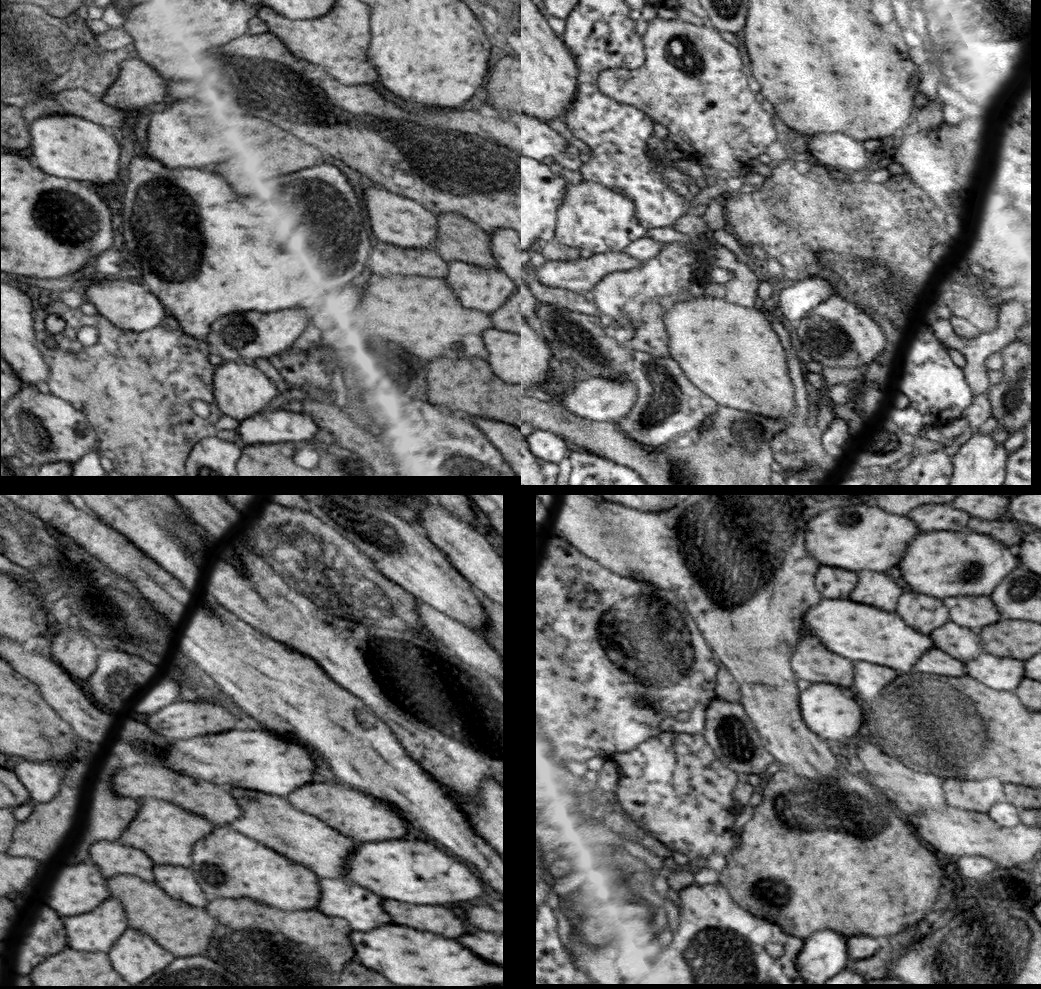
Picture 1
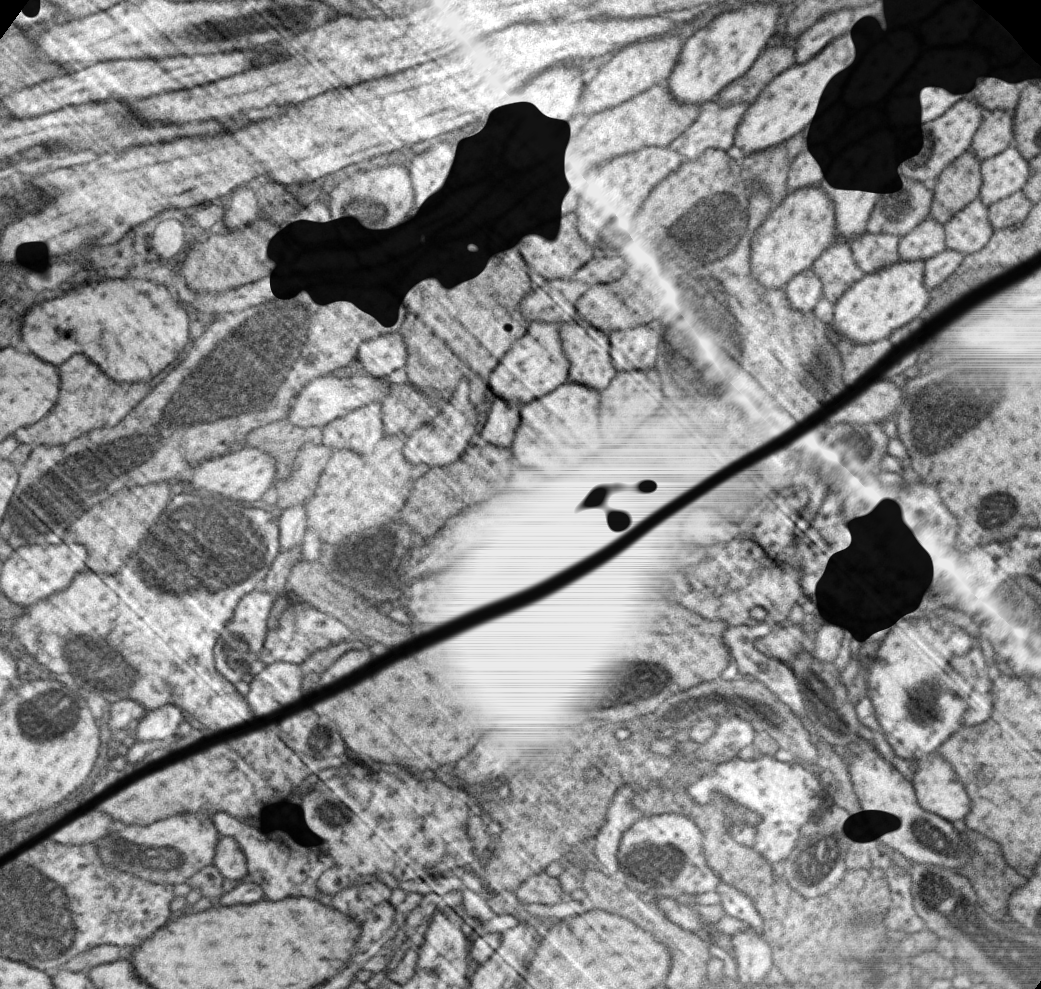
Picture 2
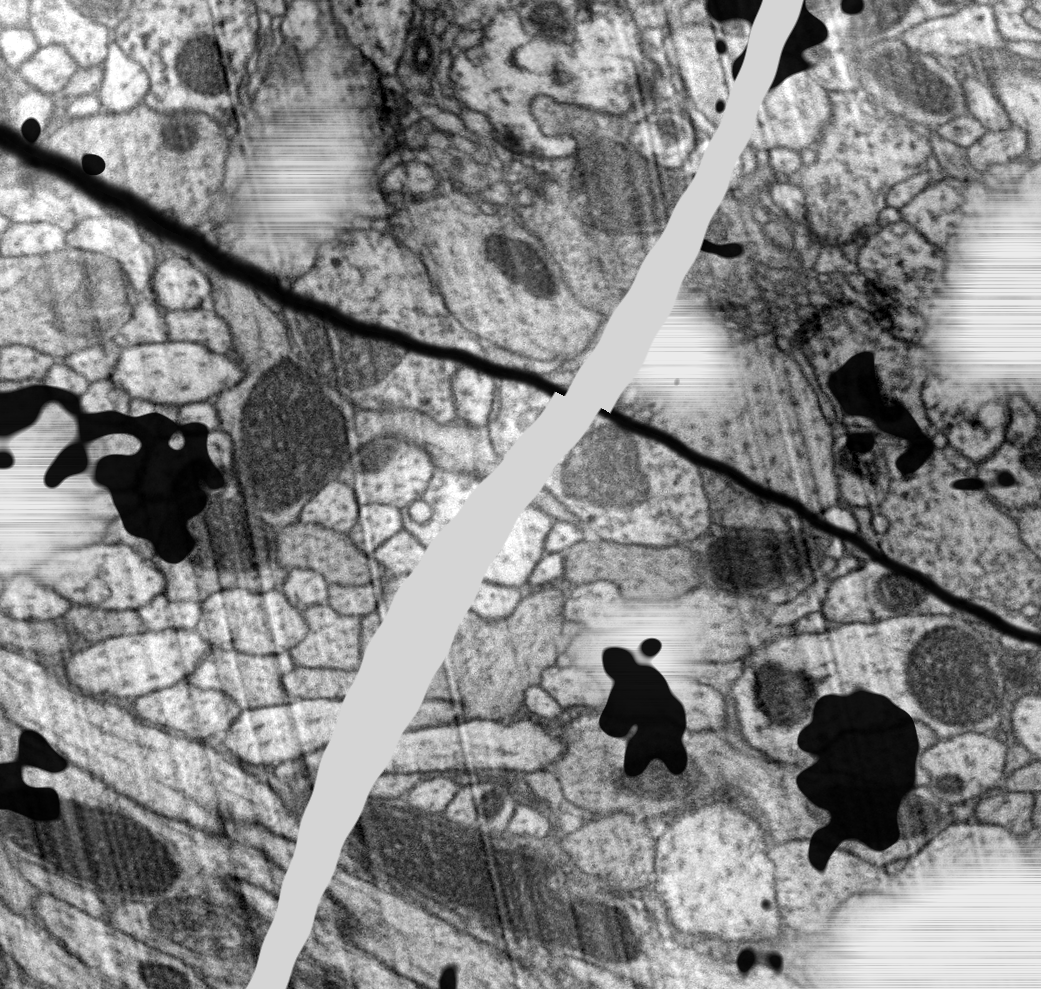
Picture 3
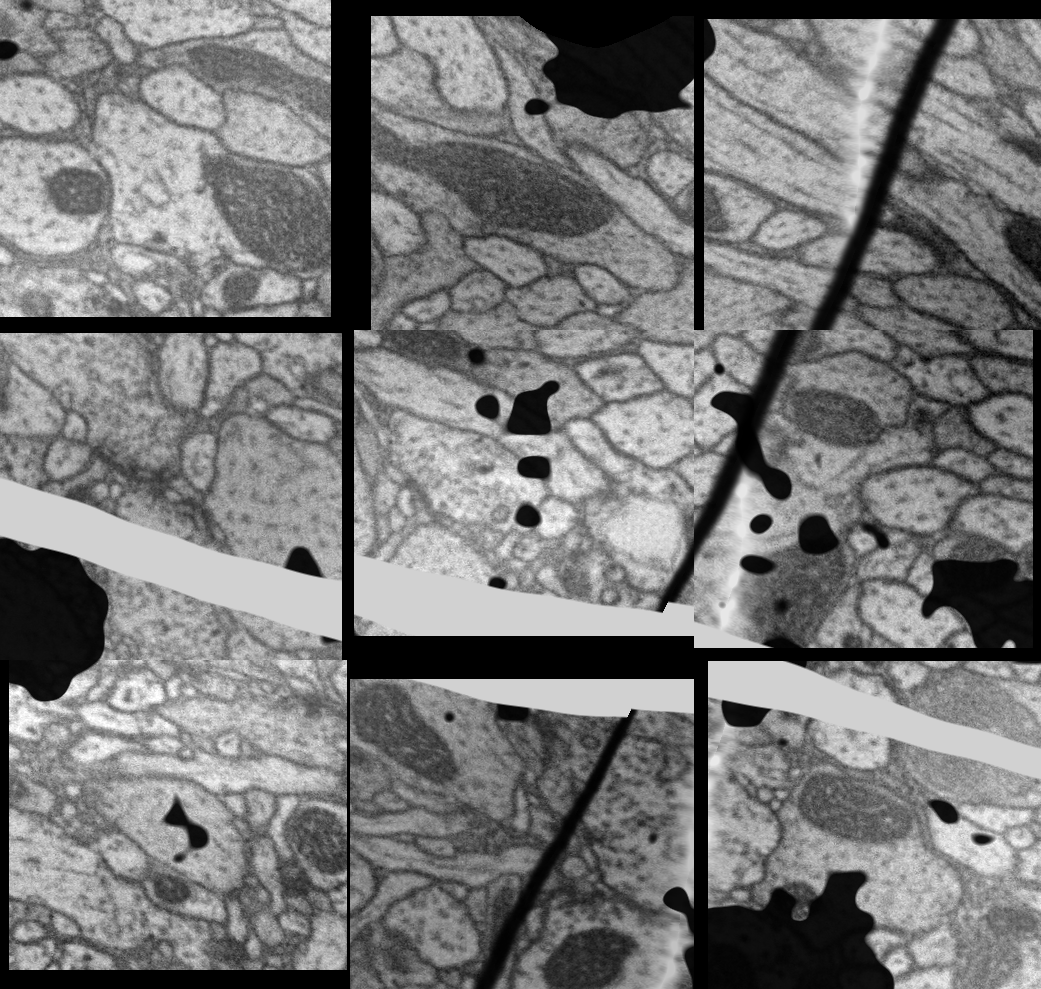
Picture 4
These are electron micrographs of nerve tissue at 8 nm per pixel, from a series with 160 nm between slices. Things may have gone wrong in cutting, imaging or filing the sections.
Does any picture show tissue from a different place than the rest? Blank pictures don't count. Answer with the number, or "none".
none

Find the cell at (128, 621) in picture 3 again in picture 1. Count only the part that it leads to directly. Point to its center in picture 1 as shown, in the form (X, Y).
(440, 920)

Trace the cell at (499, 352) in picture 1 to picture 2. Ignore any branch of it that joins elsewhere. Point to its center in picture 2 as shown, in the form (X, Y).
(444, 441)

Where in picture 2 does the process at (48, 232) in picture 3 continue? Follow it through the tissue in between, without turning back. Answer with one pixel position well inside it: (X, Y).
(1034, 289)

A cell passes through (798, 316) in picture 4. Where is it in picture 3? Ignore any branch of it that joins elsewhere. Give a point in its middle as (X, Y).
(315, 682)

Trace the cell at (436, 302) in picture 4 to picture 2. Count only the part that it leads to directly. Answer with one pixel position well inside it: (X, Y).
(294, 521)

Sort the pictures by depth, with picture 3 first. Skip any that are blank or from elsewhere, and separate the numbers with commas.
3, 1, 2, 4

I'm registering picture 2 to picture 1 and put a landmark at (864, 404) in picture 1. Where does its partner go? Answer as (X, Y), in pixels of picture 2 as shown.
(723, 885)

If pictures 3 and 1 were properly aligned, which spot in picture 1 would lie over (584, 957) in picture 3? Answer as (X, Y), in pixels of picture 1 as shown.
(29, 516)

